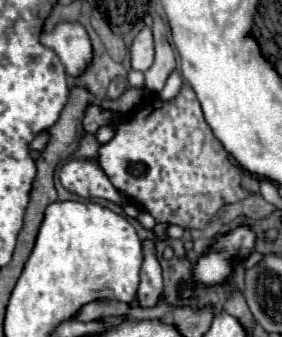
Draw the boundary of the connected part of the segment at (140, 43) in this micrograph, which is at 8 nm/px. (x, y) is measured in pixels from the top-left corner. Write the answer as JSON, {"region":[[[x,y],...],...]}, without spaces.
{"region":[[[143,27],[131,45],[131,67],[147,71],[153,65],[153,35],[149,27]]]}

